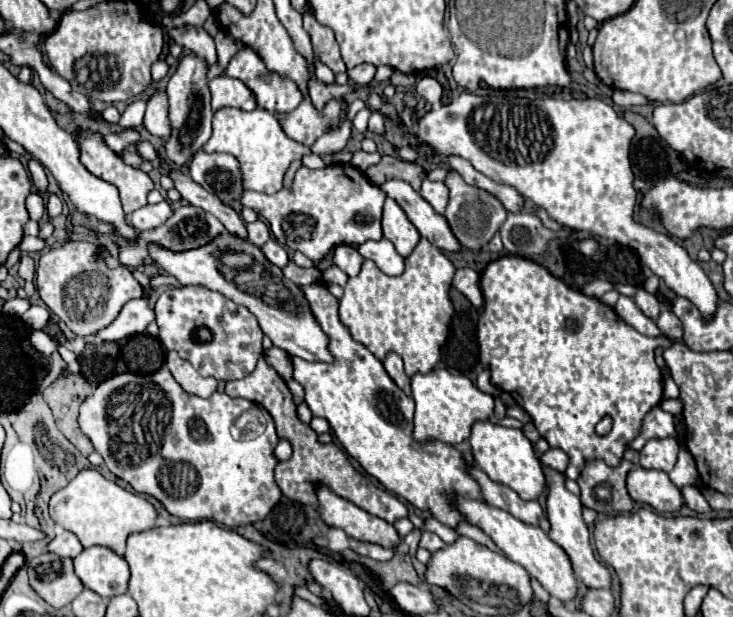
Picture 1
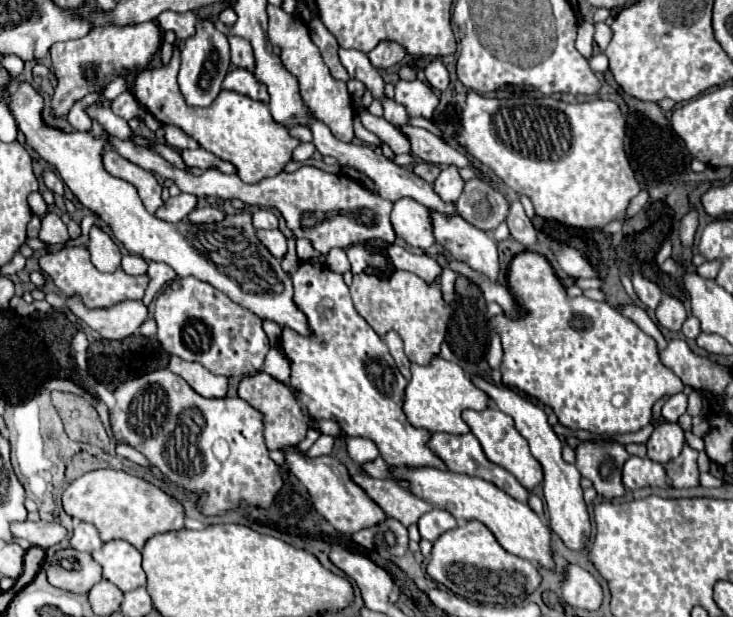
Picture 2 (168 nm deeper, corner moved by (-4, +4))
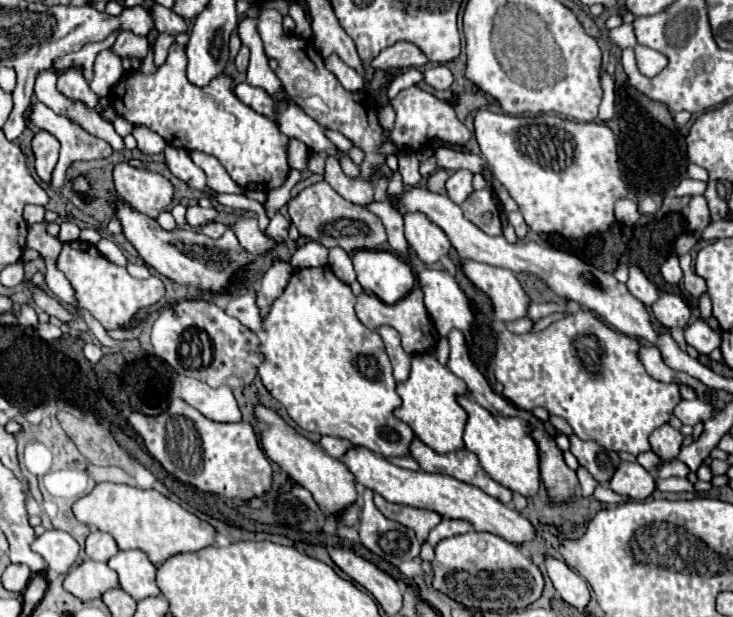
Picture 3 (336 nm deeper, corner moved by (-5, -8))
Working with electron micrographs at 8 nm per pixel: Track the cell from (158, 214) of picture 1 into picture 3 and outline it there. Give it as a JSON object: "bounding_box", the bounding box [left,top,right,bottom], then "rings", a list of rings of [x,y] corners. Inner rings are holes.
{"bounding_box":[186,206,218,226],"rings":[[[190,206],[188,212],[186,212],[186,218],[188,218],[188,224],[190,224],[190,226],[204,226],[204,224],[216,220],[216,216],[218,216],[218,210],[216,210],[216,208]]]}

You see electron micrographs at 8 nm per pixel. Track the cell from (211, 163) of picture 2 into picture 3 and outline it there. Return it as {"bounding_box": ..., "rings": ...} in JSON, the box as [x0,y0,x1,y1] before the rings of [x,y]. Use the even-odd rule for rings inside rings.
{"bounding_box":[164,146,210,194],"rings":[[[166,146],[164,150],[164,156],[166,156],[166,166],[168,170],[180,178],[182,182],[186,182],[190,188],[194,190],[200,190],[204,194],[210,194],[210,188],[206,184],[206,174],[204,170],[200,170],[192,160],[190,160],[190,154],[182,148],[174,148],[174,146]]]}

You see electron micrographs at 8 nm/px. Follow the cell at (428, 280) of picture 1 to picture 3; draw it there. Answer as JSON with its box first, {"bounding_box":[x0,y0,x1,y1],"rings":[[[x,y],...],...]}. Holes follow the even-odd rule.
{"bounding_box":[356,286,436,354],"rings":[[[416,286],[408,296],[404,296],[402,300],[398,300],[396,304],[384,304],[380,298],[376,298],[374,294],[360,294],[358,302],[356,302],[356,314],[360,318],[360,322],[364,326],[368,326],[370,330],[380,328],[382,324],[388,324],[392,328],[398,330],[400,338],[402,338],[402,348],[408,354],[422,354],[428,352],[430,348],[436,346],[436,328],[422,304],[422,290]]]}

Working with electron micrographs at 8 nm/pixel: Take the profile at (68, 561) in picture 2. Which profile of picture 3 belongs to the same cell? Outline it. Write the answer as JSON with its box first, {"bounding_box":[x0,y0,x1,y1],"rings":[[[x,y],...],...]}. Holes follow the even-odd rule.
{"bounding_box":[64,560,118,600],"rings":[[[86,560],[66,574],[64,588],[80,600],[94,600],[106,590],[118,588],[118,574],[106,562]]]}

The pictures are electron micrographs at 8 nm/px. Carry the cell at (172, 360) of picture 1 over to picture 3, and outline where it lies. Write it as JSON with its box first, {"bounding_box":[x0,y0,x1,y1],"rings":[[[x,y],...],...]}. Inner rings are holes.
{"bounding_box":[172,376,242,422],"rings":[[[178,376],[172,388],[172,396],[188,402],[198,412],[202,412],[208,420],[242,422],[242,412],[228,386],[212,388],[206,382],[200,382],[188,376]]]}

